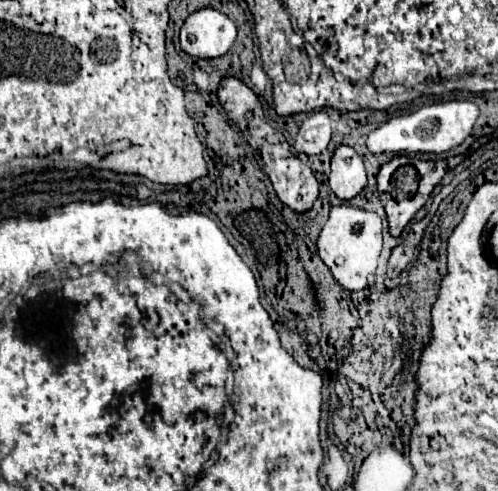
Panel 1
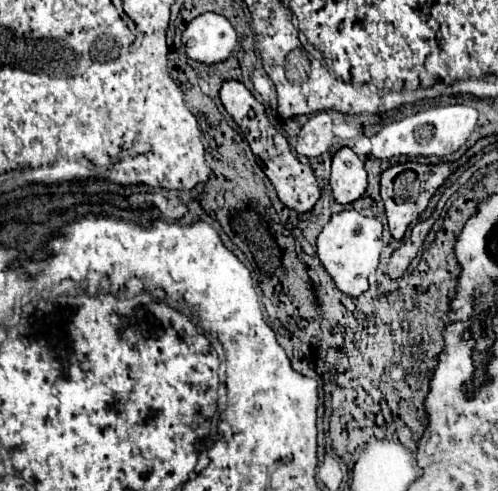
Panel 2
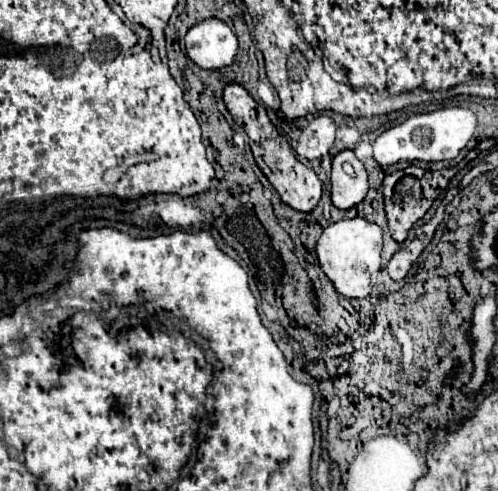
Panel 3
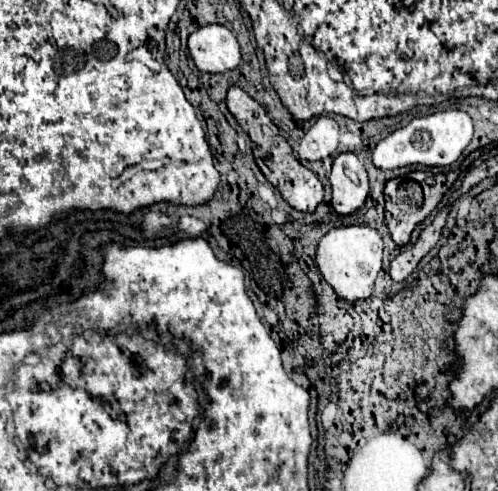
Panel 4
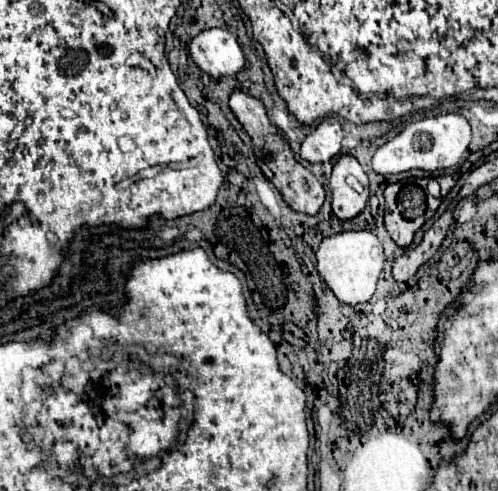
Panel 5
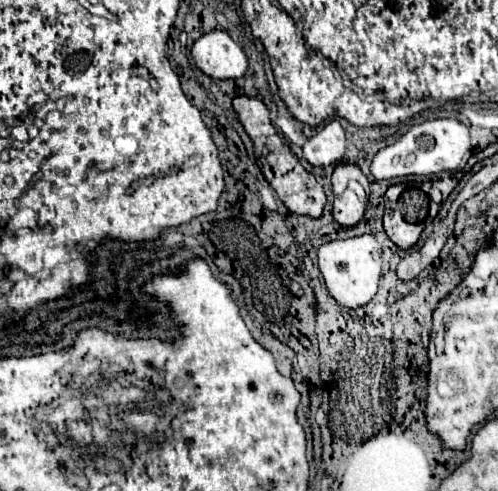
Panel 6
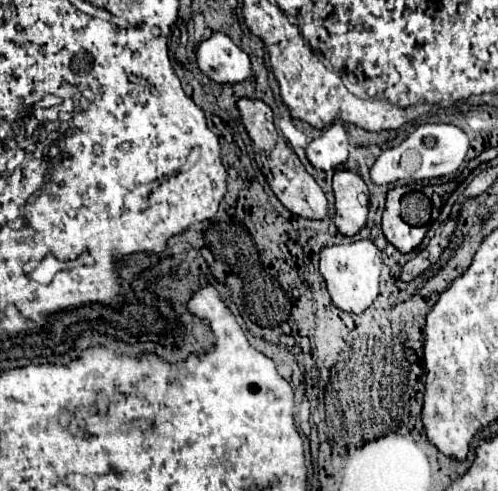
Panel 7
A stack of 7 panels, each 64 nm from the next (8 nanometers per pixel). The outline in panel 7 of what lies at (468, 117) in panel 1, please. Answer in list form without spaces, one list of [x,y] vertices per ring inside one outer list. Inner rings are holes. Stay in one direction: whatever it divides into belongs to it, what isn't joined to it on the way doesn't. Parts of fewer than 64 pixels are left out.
[[[422,124],[418,126],[400,146],[384,150],[374,166],[370,168],[370,178],[374,184],[394,184],[396,180],[428,180],[454,174],[466,158],[468,136],[452,124]]]

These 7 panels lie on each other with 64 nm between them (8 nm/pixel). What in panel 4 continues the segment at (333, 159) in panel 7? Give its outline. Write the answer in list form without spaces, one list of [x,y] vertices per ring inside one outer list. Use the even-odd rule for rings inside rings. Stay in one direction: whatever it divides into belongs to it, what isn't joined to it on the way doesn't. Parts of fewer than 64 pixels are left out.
[[[320,116],[300,140],[298,156],[308,162],[324,160],[336,152],[338,138],[340,138],[338,122],[330,116]]]

